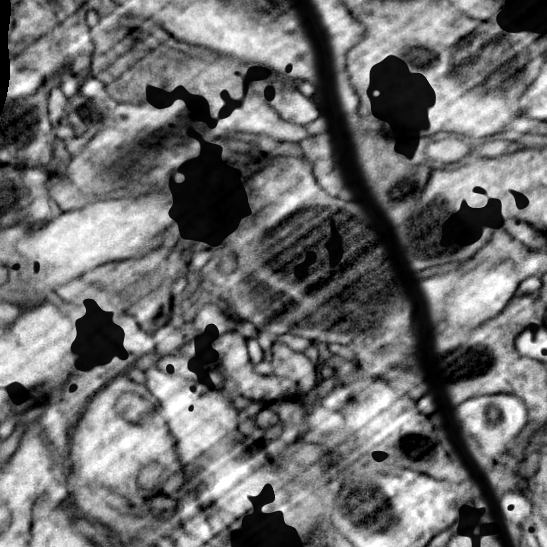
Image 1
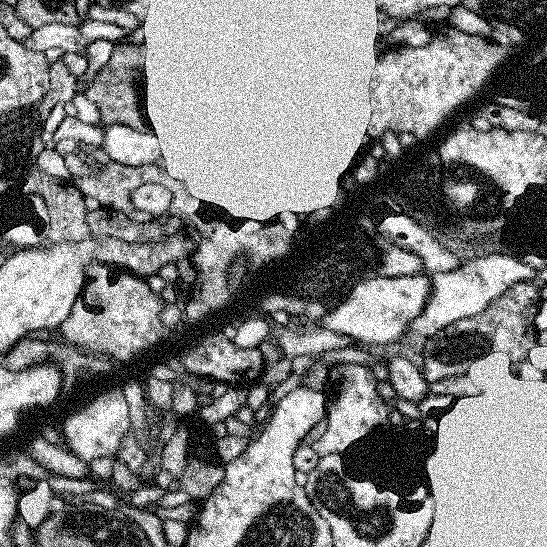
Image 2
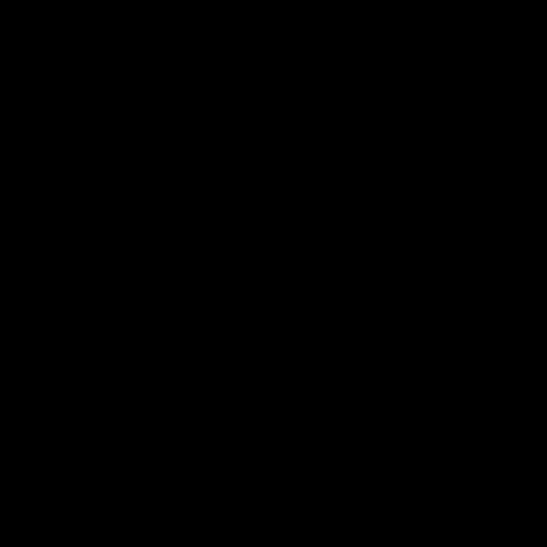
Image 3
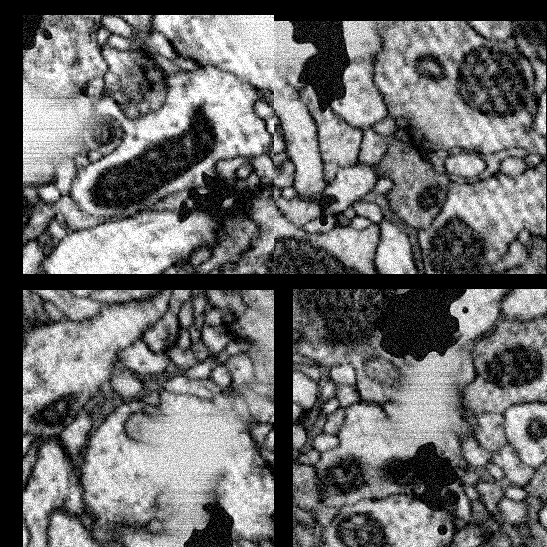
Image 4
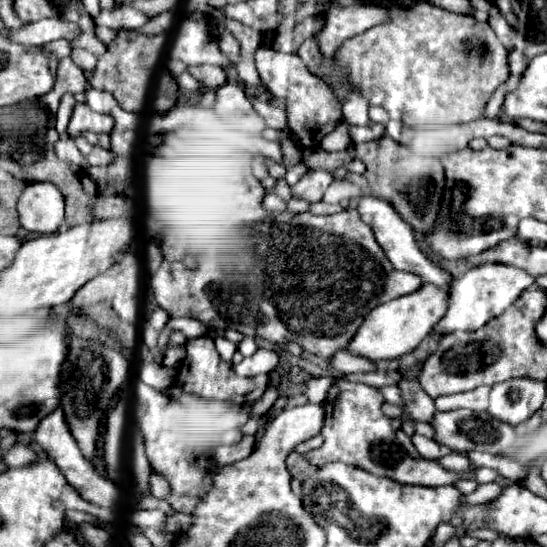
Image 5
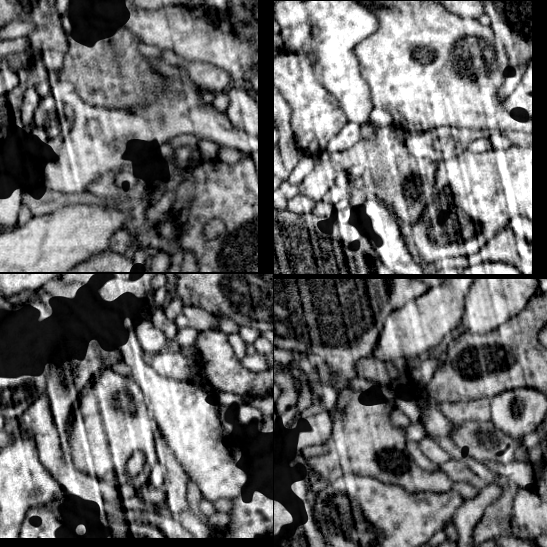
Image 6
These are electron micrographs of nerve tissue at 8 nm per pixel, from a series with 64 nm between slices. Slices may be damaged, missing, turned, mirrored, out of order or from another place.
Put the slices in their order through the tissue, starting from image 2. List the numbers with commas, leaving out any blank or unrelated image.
2, 5, 6, 1, 4

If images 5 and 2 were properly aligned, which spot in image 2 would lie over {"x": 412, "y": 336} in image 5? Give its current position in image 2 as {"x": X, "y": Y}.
{"x": 407, "y": 317}

